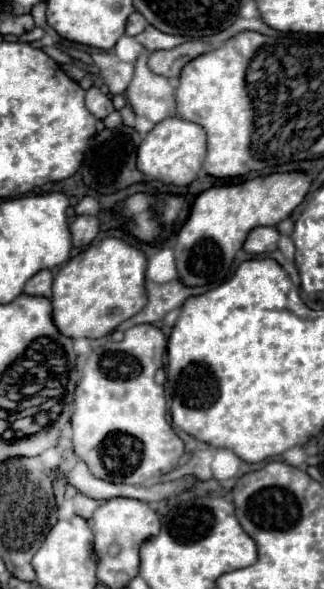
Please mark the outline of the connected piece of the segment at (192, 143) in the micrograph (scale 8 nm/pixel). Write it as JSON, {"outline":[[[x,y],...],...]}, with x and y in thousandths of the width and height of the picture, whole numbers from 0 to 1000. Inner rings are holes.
{"outline":[[[522,199],[485,209],[441,236],[423,256],[423,287],[466,304],[491,304],[528,314],[583,314],[633,270],[633,222],[596,205],[559,199]]]}

